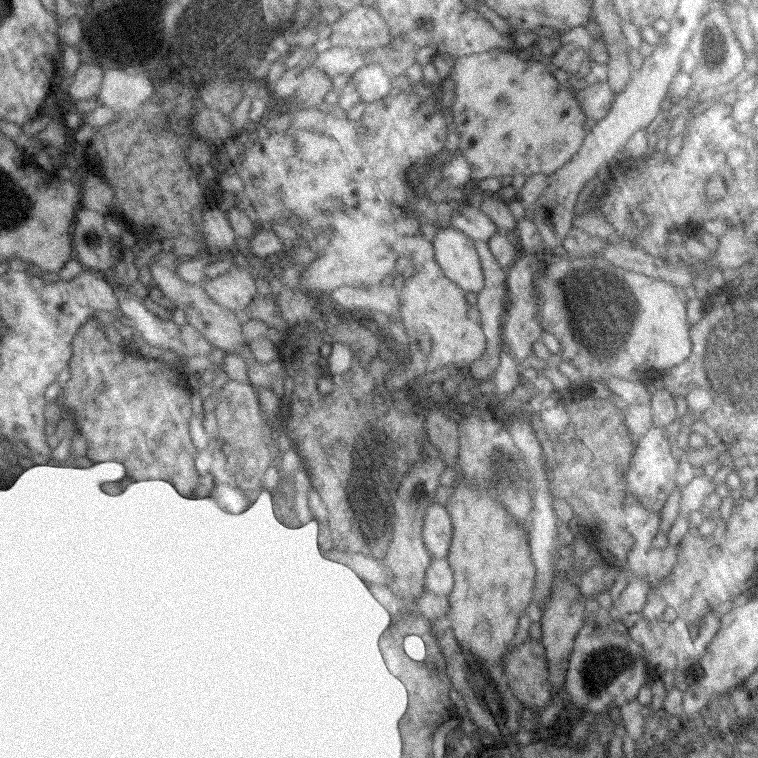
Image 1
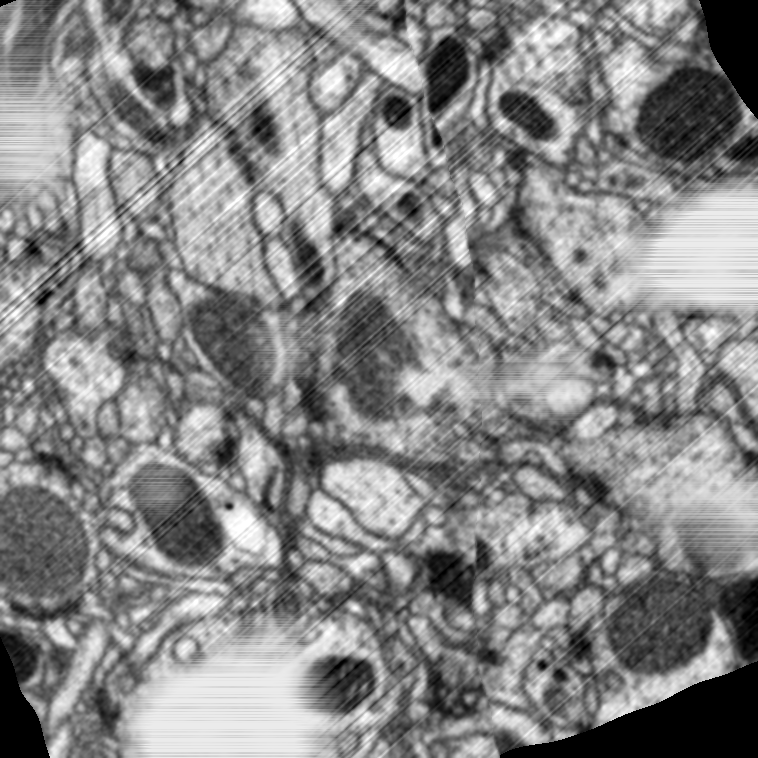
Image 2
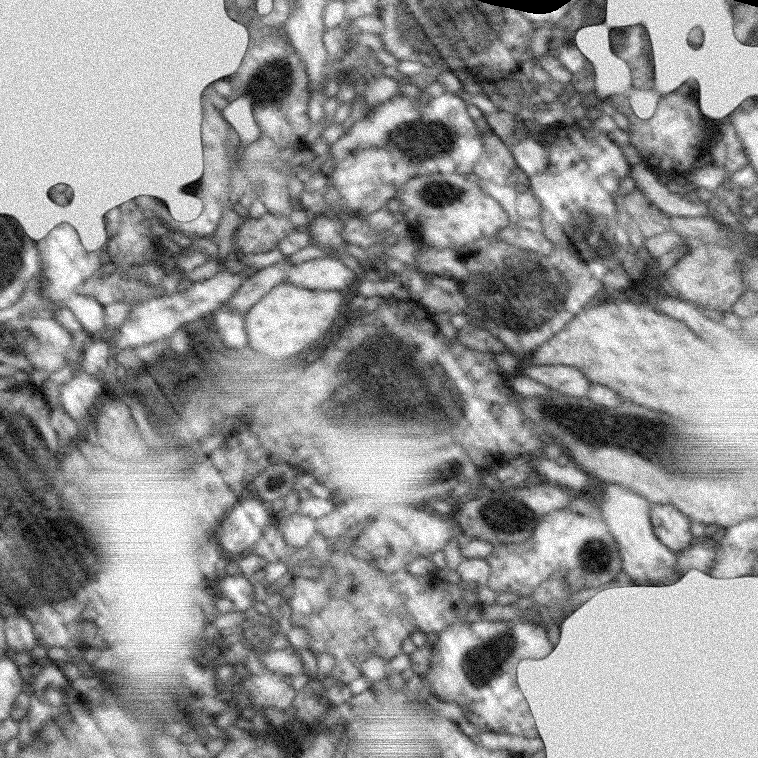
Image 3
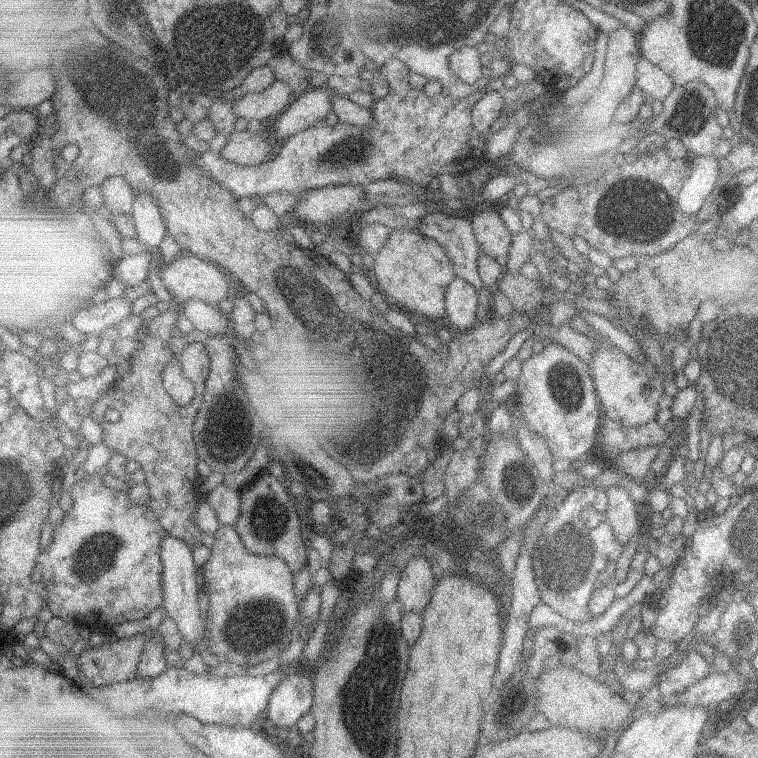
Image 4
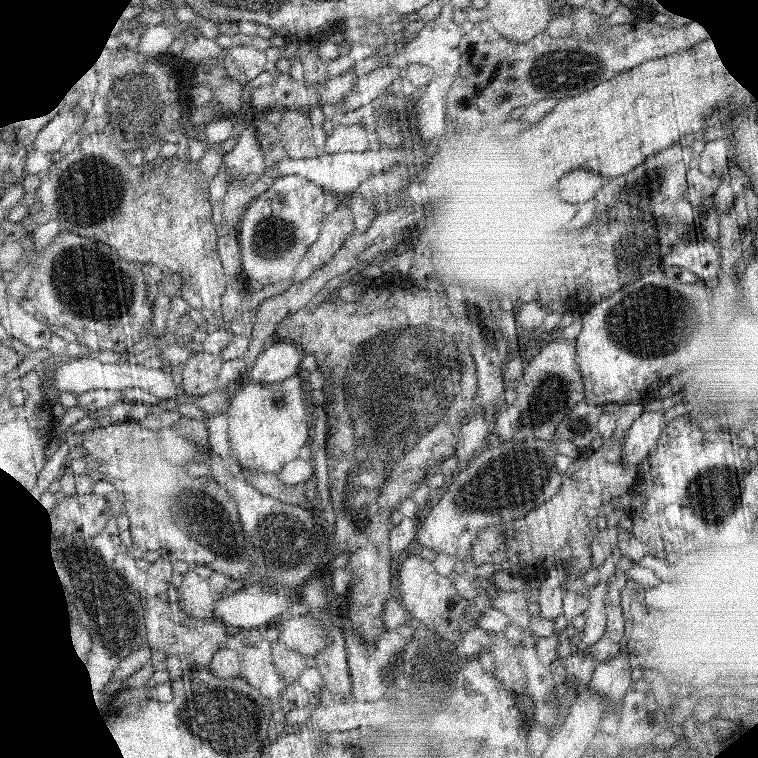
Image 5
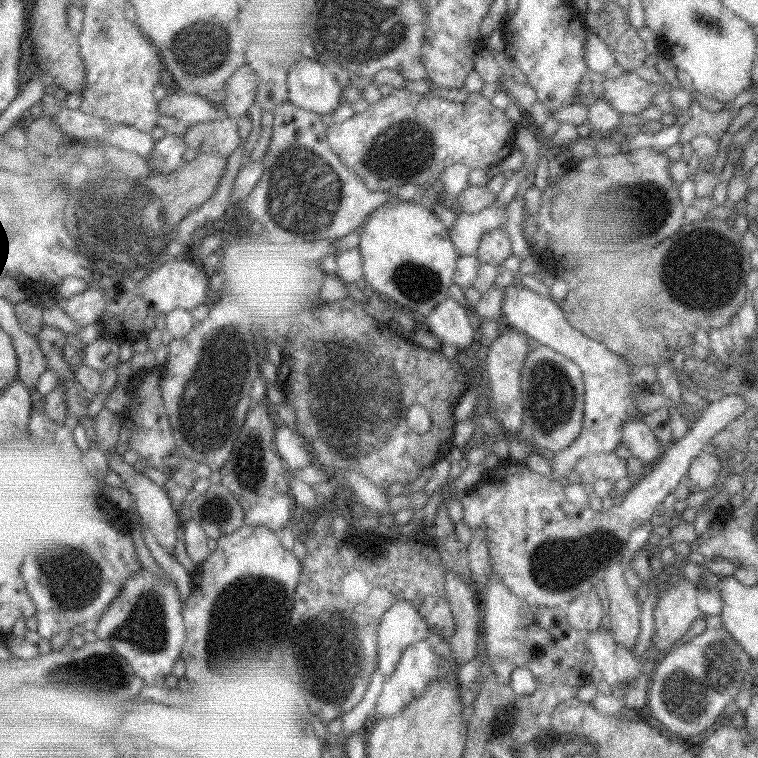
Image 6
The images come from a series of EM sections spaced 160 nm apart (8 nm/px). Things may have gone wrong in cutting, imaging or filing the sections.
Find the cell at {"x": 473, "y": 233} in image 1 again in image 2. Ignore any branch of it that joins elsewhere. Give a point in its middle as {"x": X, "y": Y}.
{"x": 367, "y": 566}

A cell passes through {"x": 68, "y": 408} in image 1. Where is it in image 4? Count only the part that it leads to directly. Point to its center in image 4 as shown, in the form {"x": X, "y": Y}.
{"x": 151, "y": 431}

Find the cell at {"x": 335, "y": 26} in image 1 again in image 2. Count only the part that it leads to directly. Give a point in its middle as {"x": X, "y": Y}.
{"x": 502, "y": 683}

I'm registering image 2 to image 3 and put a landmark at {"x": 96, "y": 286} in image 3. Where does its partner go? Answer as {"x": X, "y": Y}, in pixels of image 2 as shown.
{"x": 465, "y": 682}

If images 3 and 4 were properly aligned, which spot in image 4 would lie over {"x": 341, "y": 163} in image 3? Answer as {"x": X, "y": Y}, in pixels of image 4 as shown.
{"x": 581, "y": 294}

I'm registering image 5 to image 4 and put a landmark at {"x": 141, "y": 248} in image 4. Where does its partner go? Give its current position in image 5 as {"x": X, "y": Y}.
{"x": 425, "y": 647}

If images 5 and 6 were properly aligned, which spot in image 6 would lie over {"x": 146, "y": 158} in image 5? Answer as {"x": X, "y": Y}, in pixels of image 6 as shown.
{"x": 697, "y": 334}

